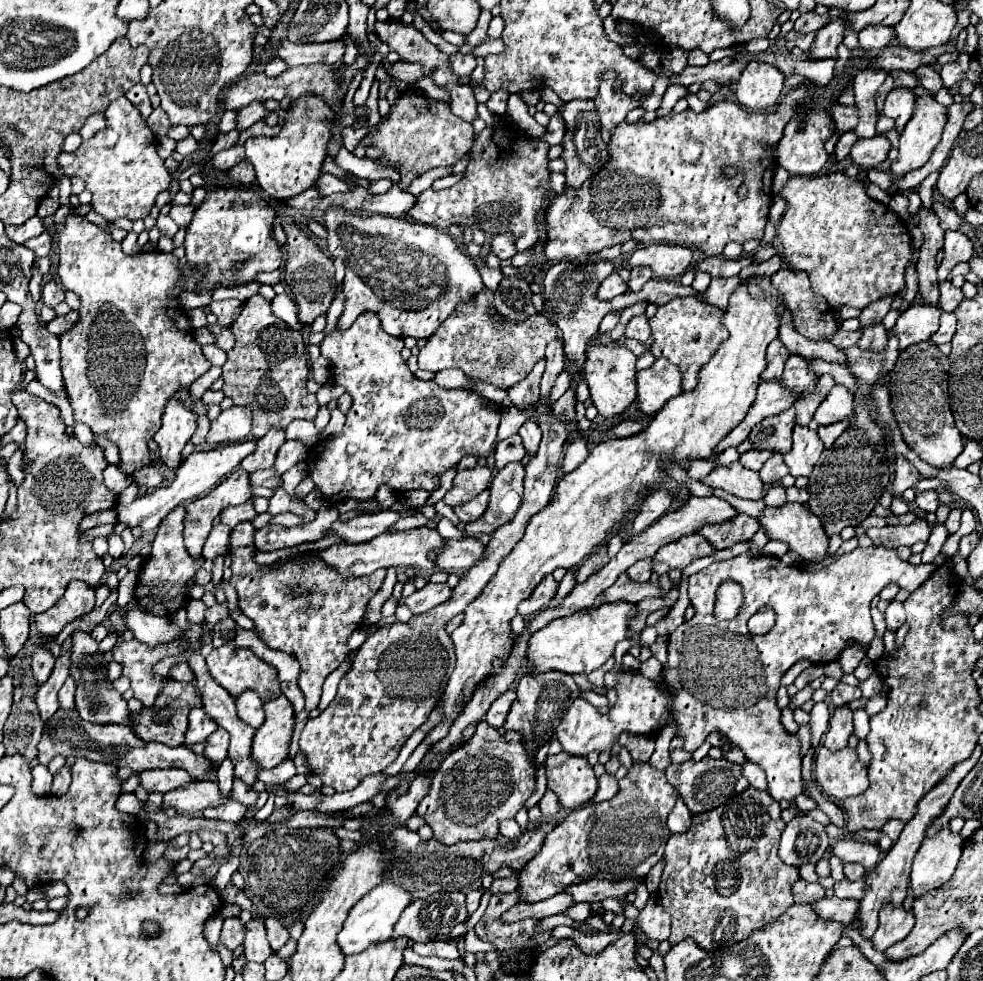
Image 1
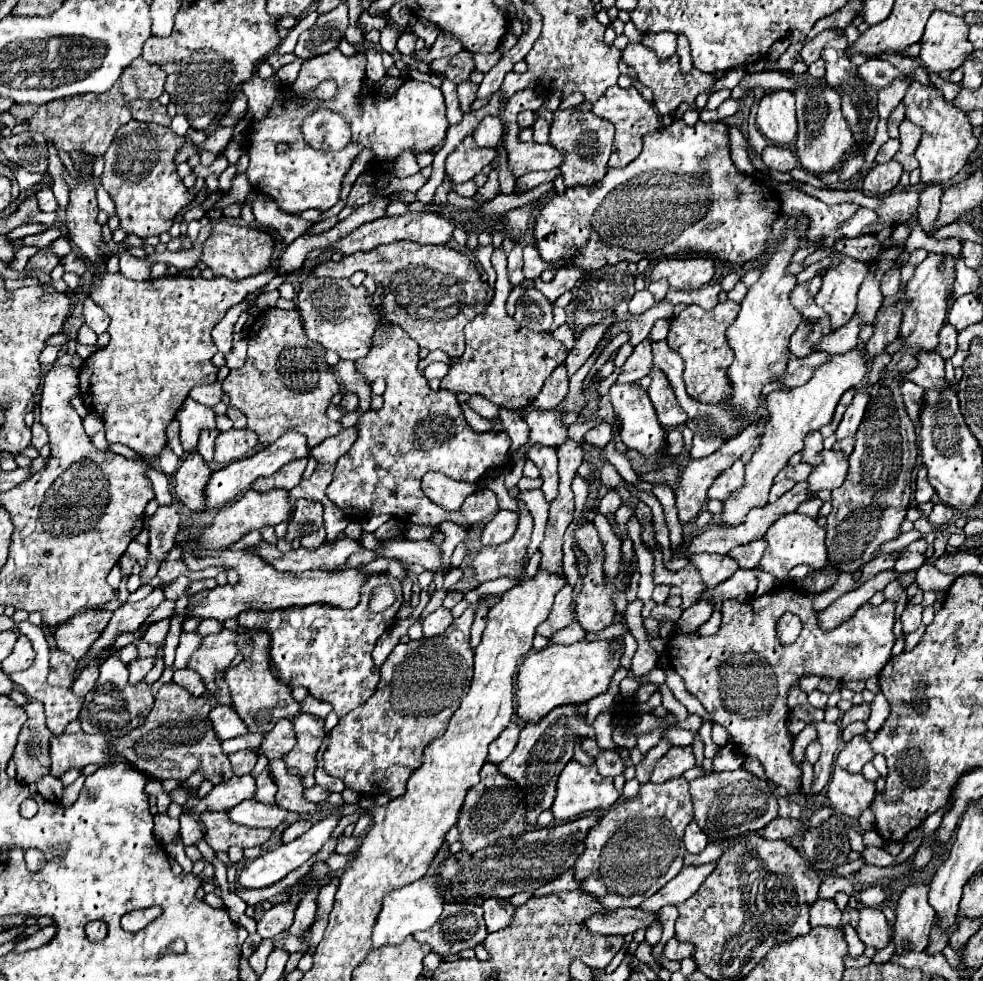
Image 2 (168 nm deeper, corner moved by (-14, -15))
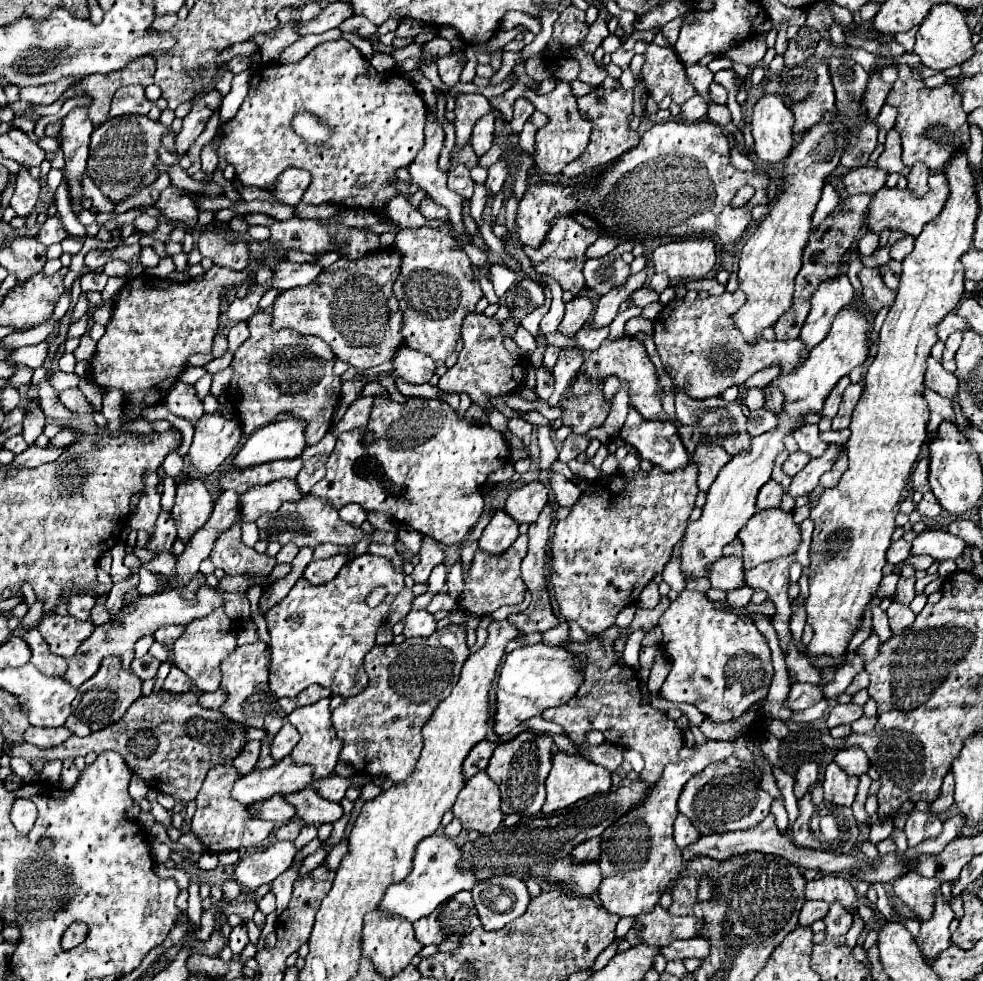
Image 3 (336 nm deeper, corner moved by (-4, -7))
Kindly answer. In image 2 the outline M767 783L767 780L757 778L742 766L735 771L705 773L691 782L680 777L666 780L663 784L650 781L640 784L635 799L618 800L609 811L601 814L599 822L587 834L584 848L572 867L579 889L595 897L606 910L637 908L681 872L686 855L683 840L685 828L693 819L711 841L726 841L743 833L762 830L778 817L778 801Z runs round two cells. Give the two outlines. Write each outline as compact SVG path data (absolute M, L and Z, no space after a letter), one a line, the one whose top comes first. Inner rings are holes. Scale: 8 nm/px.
M740 767L735 771L713 771L689 782L689 795L694 806L696 824L711 841L733 839L750 831L767 827L778 817L778 801L767 785L767 780L757 778Z
M682 777L666 780L663 784L646 782L640 784L637 797L633 800L618 800L609 811L601 814L596 826L586 836L584 848L572 867L579 889L595 897L606 910L637 908L646 899L667 885L684 866L685 828L694 819L694 806L689 795L689 782Z

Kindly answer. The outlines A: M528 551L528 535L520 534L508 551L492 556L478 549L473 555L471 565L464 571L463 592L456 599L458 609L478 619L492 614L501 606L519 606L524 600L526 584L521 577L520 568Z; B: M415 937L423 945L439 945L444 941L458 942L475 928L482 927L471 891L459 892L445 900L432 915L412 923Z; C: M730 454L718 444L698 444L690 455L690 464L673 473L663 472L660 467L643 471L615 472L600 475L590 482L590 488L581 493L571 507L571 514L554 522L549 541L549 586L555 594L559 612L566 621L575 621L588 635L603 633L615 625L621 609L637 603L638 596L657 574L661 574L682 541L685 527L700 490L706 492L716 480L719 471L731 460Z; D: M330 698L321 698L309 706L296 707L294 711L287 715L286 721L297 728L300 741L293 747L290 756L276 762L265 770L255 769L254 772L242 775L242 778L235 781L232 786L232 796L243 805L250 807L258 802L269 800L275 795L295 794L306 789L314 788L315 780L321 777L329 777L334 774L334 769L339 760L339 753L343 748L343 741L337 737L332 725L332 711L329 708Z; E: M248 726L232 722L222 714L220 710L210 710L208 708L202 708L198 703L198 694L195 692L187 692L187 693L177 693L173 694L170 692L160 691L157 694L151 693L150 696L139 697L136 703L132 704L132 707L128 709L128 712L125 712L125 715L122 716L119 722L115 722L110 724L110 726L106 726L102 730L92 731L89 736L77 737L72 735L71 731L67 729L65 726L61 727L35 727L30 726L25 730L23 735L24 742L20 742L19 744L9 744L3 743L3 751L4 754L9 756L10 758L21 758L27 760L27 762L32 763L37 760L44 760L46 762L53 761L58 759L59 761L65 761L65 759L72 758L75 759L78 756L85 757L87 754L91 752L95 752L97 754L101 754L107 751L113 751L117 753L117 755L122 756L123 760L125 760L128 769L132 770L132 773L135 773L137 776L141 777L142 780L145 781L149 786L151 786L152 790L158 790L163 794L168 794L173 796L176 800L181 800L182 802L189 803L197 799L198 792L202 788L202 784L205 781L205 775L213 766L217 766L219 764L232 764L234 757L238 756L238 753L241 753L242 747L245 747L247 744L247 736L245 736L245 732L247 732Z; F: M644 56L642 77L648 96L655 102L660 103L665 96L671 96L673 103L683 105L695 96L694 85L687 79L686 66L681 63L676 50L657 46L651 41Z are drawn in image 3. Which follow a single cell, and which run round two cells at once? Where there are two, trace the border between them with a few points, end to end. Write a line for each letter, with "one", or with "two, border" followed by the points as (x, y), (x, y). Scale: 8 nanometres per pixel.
A: one
B: one
C: two, border (691, 461), (696, 466), (696, 485), (699, 490)
D: two, border (289, 757), (299, 764), (308, 764), (313, 769), (315, 779)
E: two, border (71, 735), (53, 747), (39, 747), (32, 743), (24, 742)
F: one

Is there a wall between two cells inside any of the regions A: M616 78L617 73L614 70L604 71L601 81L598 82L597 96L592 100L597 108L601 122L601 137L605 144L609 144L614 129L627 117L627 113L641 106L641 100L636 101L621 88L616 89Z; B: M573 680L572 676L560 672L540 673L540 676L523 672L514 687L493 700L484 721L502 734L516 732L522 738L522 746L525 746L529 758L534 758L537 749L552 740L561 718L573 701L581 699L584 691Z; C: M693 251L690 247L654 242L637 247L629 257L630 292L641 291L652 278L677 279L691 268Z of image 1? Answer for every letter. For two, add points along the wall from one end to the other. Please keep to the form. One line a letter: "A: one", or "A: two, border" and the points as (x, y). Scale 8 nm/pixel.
A: one
B: two, border (514, 687), (514, 699), (504, 722), (498, 730)
C: two, border (630, 268), (645, 265), (651, 270), (654, 277)

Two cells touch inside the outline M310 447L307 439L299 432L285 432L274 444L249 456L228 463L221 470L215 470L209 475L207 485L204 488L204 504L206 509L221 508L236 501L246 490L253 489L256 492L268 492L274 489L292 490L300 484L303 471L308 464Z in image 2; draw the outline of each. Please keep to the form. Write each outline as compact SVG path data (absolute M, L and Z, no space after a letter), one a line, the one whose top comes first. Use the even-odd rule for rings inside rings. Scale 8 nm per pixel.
M289 431L279 437L274 444L261 449L257 454L230 462L221 470L211 472L207 485L204 488L204 504L206 509L222 509L225 505L229 505L231 501L236 501L242 493L250 490L250 485L254 484L255 480L264 478L264 476L271 476L273 473L275 474L279 468L290 463L290 460L308 457L309 449L307 439L303 435L300 435L299 432Z
M308 457L290 460L290 463L279 468L275 474L255 480L250 489L256 492L268 492L274 489L292 490L295 485L300 484L303 471L308 464L307 459Z

